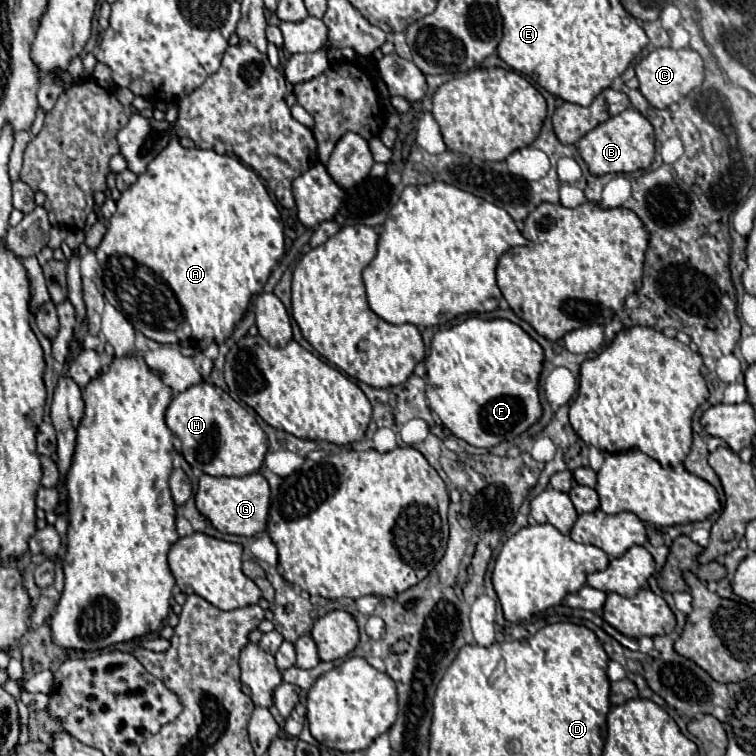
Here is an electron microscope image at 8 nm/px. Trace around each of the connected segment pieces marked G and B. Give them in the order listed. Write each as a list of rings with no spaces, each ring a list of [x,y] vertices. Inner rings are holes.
[[[250,473],[244,477],[212,477],[212,475],[200,477],[196,507],[222,533],[246,537],[262,533],[266,529],[268,505],[270,505],[270,485],[260,473]]]
[[[626,109],[608,121],[600,123],[592,131],[588,131],[578,141],[578,151],[582,159],[588,163],[592,175],[606,175],[606,173],[632,173],[636,169],[648,169],[654,161],[654,127],[652,123],[638,111]]]

